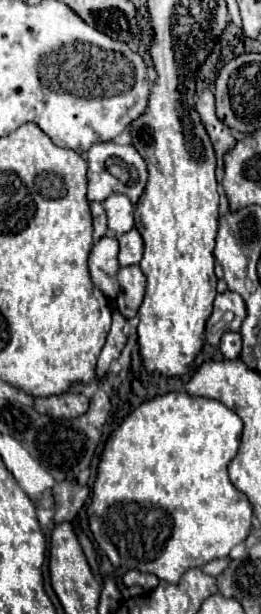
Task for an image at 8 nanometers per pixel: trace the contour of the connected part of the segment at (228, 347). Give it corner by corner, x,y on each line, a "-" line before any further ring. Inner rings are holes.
226,332
220,340
220,350
224,354
224,358
234,360
240,356
240,348
242,348
242,340
238,332

